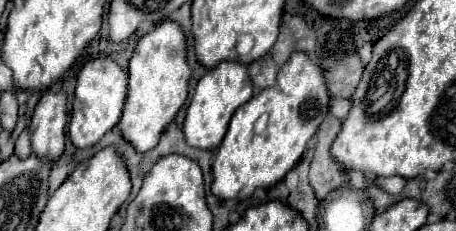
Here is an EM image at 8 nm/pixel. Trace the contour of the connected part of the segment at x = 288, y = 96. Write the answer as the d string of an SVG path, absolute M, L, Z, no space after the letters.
M294 52L280 68L276 84L264 88L232 116L232 124L212 164L212 194L220 200L244 200L256 188L278 184L304 154L308 140L316 134L328 112L328 102L330 96L320 66L304 52Z

